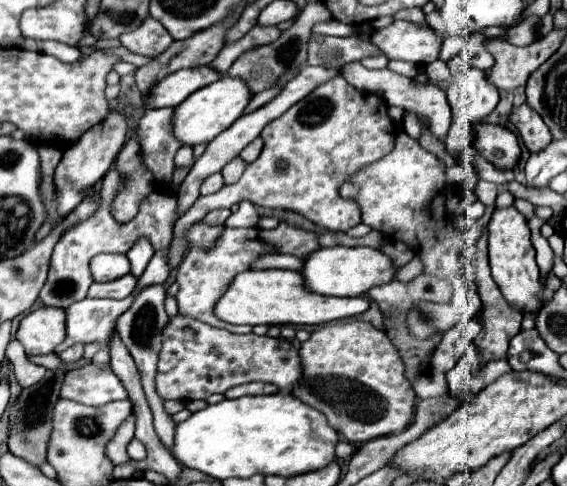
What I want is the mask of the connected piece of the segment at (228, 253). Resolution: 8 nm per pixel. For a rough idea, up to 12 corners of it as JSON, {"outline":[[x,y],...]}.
{"outline":[[225,228],[177,266],[179,312],[233,334],[213,312],[231,280],[265,254],[307,258],[319,234]]}

